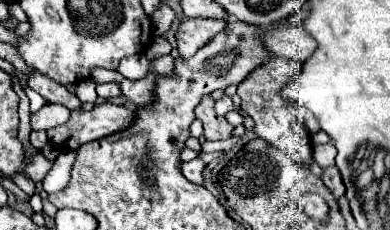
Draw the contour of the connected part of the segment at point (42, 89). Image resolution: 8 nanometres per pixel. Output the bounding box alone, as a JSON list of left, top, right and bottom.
[30,67,80,109]

